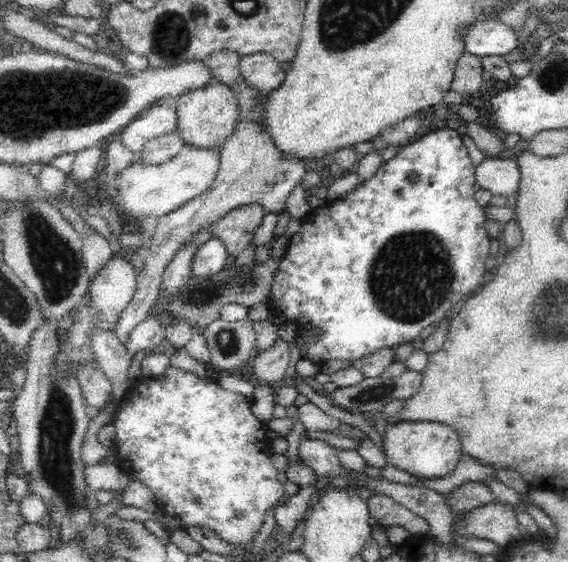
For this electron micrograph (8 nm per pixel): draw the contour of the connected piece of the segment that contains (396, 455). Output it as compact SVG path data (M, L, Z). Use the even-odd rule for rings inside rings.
M394 421L385 428L381 451L390 466L407 470L420 479L437 478L450 474L458 464L463 450L455 430L436 421Z

